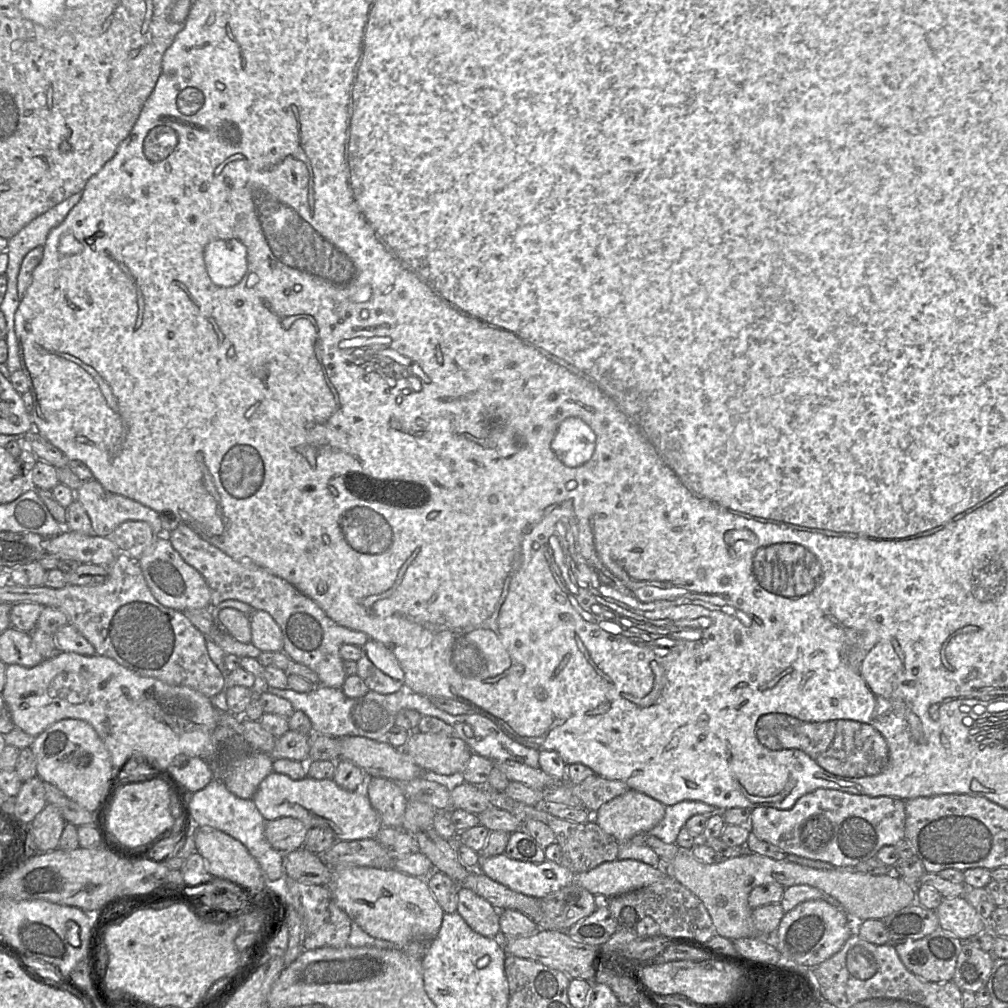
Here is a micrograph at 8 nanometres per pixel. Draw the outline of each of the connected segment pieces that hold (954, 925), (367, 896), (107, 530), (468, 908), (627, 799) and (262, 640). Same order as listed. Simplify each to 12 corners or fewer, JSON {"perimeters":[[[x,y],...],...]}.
{"perimeters":[[[964,896],[943,898],[939,927],[961,941],[989,929]],[[332,867],[337,906],[370,936],[431,942],[444,911],[424,878]],[[95,478],[75,499],[96,536],[109,536],[125,521],[147,522],[163,535],[159,513],[107,491]],[[458,886],[457,912],[476,933],[500,938],[500,912]],[[629,789],[593,818],[623,844],[655,827],[665,807]],[[270,614],[250,616],[251,643],[283,651],[280,627]]]}

